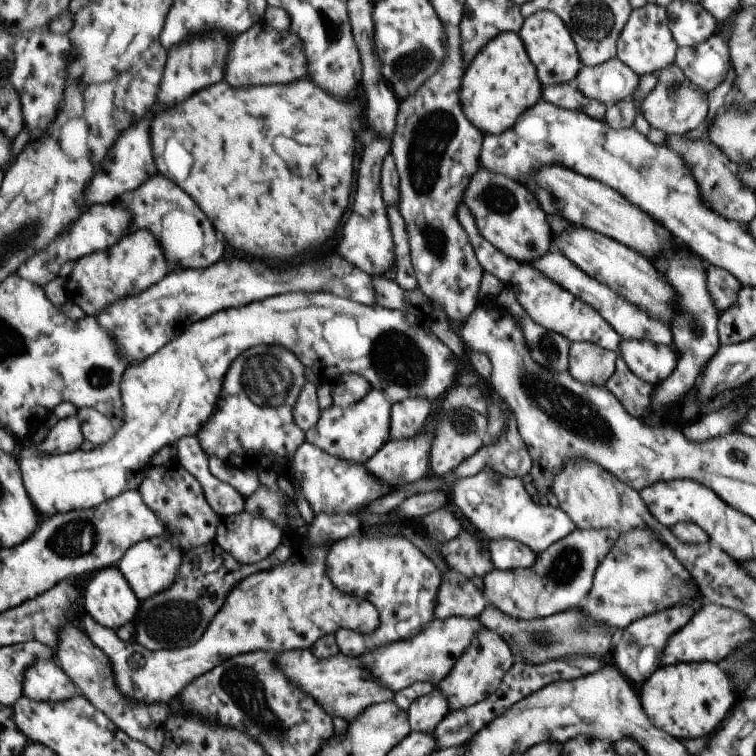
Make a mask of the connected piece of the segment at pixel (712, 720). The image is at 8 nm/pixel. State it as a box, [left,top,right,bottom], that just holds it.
[638,661,739,740]

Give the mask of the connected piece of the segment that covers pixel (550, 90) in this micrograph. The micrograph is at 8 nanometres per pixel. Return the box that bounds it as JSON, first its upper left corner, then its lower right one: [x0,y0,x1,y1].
[540,83,606,120]

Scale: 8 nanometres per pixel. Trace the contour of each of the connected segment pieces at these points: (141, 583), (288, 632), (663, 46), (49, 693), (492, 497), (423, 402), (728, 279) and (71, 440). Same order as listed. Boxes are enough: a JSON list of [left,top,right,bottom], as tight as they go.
[[115,538,182,601],[79,540,380,705],[616,3,677,75],[21,659,77,701],[446,468,576,554],[389,397,433,439],[706,265,741,313],[35,416,83,455]]

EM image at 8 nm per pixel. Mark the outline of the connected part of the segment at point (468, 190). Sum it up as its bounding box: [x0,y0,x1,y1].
[461,167,553,264]

